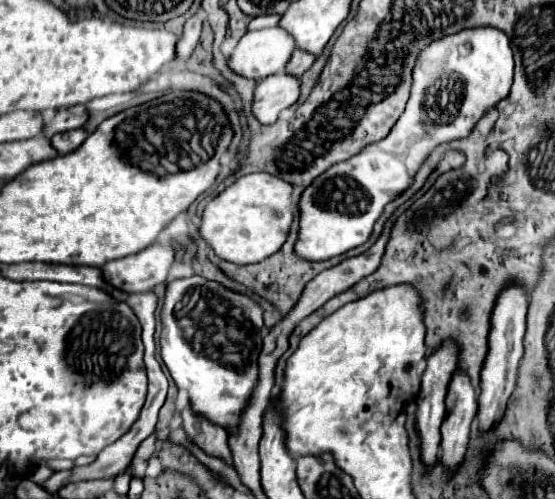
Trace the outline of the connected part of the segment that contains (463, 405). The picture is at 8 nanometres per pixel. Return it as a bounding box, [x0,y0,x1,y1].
[441,370,477,470]

